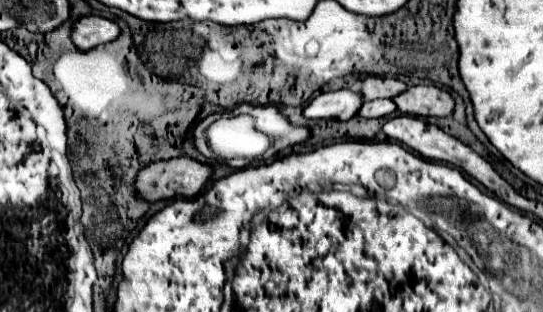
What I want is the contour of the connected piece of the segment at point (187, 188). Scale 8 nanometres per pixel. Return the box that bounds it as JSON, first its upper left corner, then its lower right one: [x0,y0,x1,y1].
[135,157,213,201]

